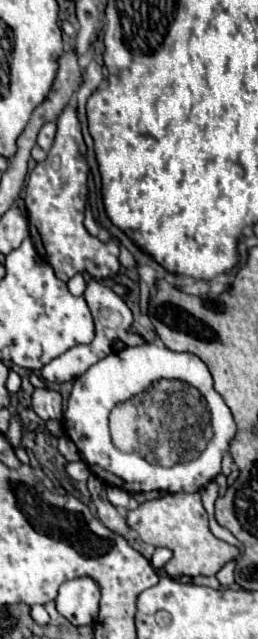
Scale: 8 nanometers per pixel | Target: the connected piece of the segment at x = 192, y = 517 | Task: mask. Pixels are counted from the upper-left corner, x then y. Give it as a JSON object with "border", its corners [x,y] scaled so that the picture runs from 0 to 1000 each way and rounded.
{"border":[[[643,773],[612,782],[581,782],[543,789],[488,804],[496,823],[543,839],[550,848],[589,851],[605,858],[667,861],[667,873],[636,892],[659,901],[721,898],[752,901],[829,901],[884,876],[922,870],[922,858],[845,845],[806,826],[806,804],[783,792],[775,773]]]}

